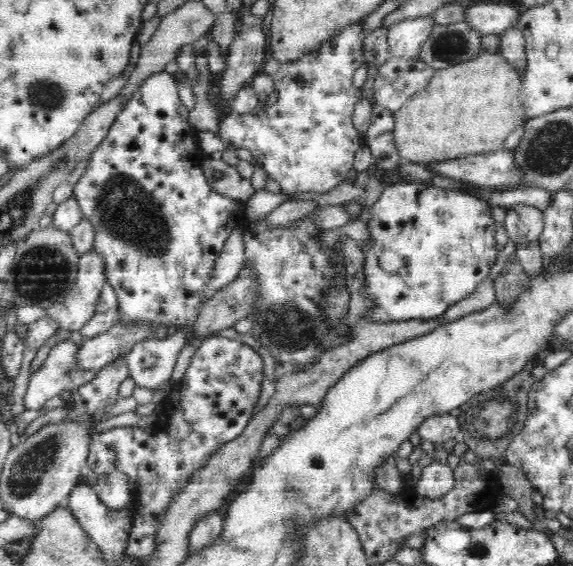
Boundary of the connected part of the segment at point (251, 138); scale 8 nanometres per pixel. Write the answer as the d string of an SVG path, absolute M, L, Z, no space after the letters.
M361 26L338 33L326 41L316 54L307 54L302 61L282 65L273 78L279 98L258 115L238 115L230 112L219 125L218 136L228 144L250 151L269 176L279 182L282 192L298 194L318 192L326 194L348 180L354 154L360 148L360 135L352 126L352 110L356 106L360 88L355 84L355 72L365 64L362 59L362 40L365 31Z

